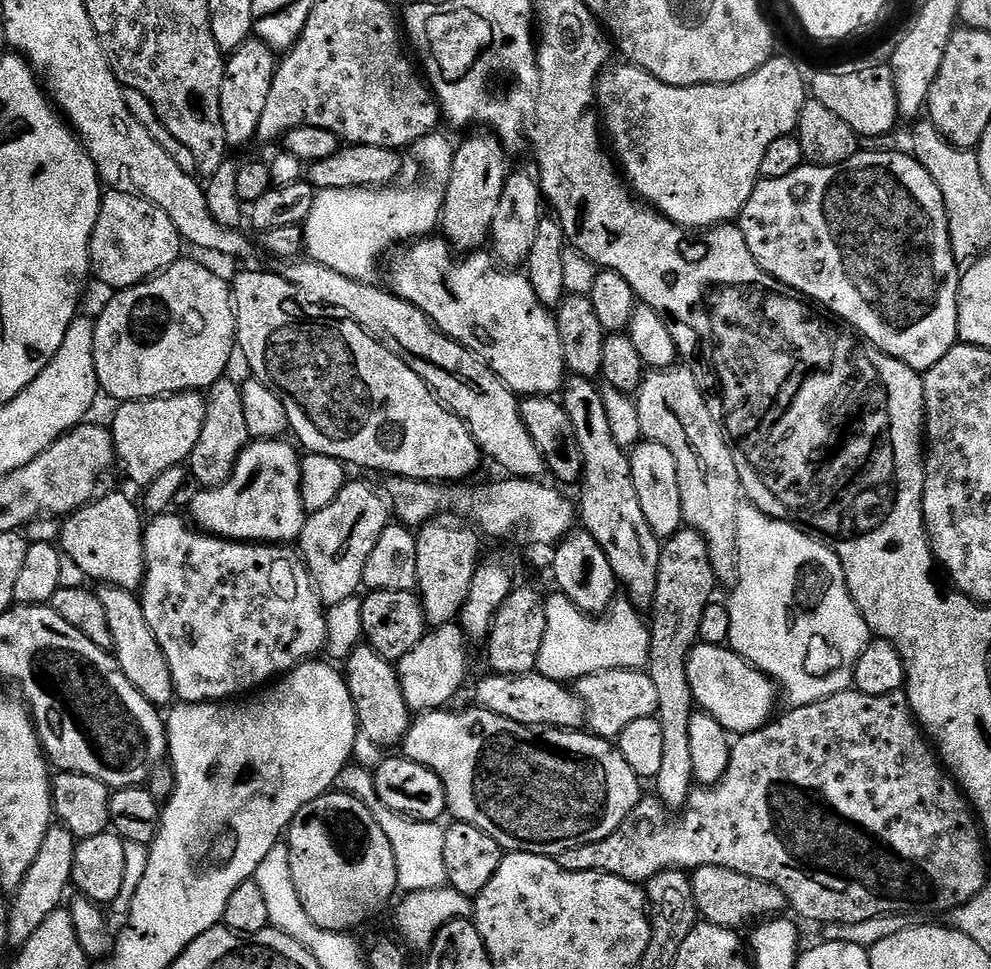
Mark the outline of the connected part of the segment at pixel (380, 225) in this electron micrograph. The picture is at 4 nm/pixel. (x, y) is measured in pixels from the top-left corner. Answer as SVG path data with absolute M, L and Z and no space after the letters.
M426 135L414 146L414 152L420 155L420 164L424 167L424 184L408 184L405 188L385 186L317 191L314 206L310 206L308 219L302 225L307 259L330 266L330 270L338 270L338 274L346 274L346 278L372 282L377 279L376 267L382 264L380 255L383 257L401 242L411 242L435 233L454 151L454 144L440 135Z

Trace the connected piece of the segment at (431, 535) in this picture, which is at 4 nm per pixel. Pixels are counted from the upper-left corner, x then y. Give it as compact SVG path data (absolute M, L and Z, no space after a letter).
M452 522L425 524L416 532L418 550L416 586L424 607L424 617L432 626L451 624L459 617L462 606L466 602L466 594L470 594L470 586L474 582L476 565L482 559L481 537L471 527L455 528L452 524L444 523Z

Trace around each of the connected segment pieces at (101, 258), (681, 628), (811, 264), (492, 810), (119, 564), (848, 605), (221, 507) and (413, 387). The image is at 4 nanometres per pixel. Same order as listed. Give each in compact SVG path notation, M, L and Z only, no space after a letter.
M108 190L103 193L98 222L92 231L90 249L91 271L102 283L109 284L112 290L123 290L133 288L144 280L151 280L156 273L163 272L165 268L169 268L181 259L180 248L182 249L182 241L174 222L170 222L170 218L166 218L166 214L158 210L158 206L130 192Z
M684 526L663 541L658 562L658 586L650 609L650 654L646 671L658 693L655 717L662 726L662 770L658 770L654 778L654 792L669 810L683 808L694 787L690 762L690 718L694 701L690 678L686 678L686 662L700 639L702 610L713 603L715 588L718 588L718 581L714 566L710 566L710 554L702 534Z
M861 150L854 158L842 162L838 166L820 168L817 164L808 164L794 170L794 174L786 174L786 178L777 180L761 179L757 183L754 194L750 194L750 202L741 210L738 226L742 230L742 238L746 238L746 246L750 254L754 254L754 262L766 270L778 282L798 290L809 300L815 300L821 308L833 312L839 320L844 320L860 335L878 346L885 354L898 362L910 366L921 374L930 371L958 342L958 290L960 289L961 269L950 250L950 234L946 206L942 202L942 190L930 178L930 174L907 151L904 152L867 152Z
M472 706L469 712L448 711L437 710L417 715L404 739L402 755L407 760L413 760L430 770L434 770L434 774L438 774L438 778L442 778L442 786L446 788L448 812L451 815L456 815L453 817L459 823L478 826L478 830L490 834L490 838L494 838L494 842L498 842L505 853L529 852L539 856L558 858L566 850L581 848L614 834L614 830L618 830L618 826L627 818L630 810L634 810L636 803L642 799L642 791L640 792L642 781L639 776L634 774L634 770L630 770L630 762L626 762L626 758L622 758L619 747L613 741L603 740L600 736L592 735L591 731L566 728L531 728L525 724L510 722L510 718L502 718L498 714L488 712L479 706Z
M112 492L103 496L73 512L59 525L59 547L71 563L72 560L76 563L82 575L100 580L96 582L101 585L113 584L122 590L139 593L144 585L145 517L137 501L135 504L126 493Z
M741 502L738 506L738 570L736 571L735 583L731 585L732 597L726 600L728 613L730 614L730 634L728 635L727 647L737 652L741 658L750 661L760 672L765 672L770 679L778 685L779 691L789 701L791 707L801 708L814 702L822 702L822 698L830 698L839 692L849 691L853 687L852 679L858 658L862 650L866 650L870 633L866 626L866 618L858 610L850 590L846 586L844 571L840 560L832 551L816 539L815 536L798 528L794 524L787 524L784 520L772 520L762 510L758 510L753 504Z
M287 439L257 440L242 450L234 466L234 474L222 486L202 490L190 502L187 511L190 520L199 531L209 536L221 536L223 540L241 540L243 544L279 544L291 545L299 541L304 528L306 513L300 493L301 453L287 444Z
M240 272L236 277L231 277L230 287L232 290L232 306L236 310L236 342L238 352L244 355L244 360L248 363L248 368L255 379L261 380L274 394L278 394L278 399L282 401L283 408L286 409L286 418L291 435L296 435L300 439L299 447L309 453L317 452L326 454L330 458L340 461L345 466L353 464L356 468L369 468L372 472L389 472L387 475L392 478L405 476L411 480L430 480L433 482L464 482L467 476L472 476L480 468L482 453L480 447L474 442L470 430L449 408L441 404L438 397L406 366L406 362L396 353L391 352L384 344L379 344L368 332L364 332L352 320L310 320L305 318L300 310L300 305L295 299L290 298L290 289L285 282L283 275L272 272Z

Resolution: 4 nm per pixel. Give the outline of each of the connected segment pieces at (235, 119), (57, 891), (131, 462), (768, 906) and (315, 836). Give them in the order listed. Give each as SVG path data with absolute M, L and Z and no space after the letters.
M255 38L248 39L227 57L220 91L220 109L222 130L226 130L229 149L244 148L256 140L258 122L262 122L262 110L266 110L266 101L270 99L270 86L274 82L277 63L277 53Z
M56 822L46 830L46 838L42 838L42 850L38 850L38 858L34 858L34 866L26 870L26 878L22 878L22 886L18 886L8 904L8 943L19 950L24 943L61 907L60 904L72 884L72 867L77 841L66 830L64 825Z
M178 392L175 396L159 396L153 400L125 400L119 405L120 408L112 416L112 424L110 423L110 431L112 433L112 441L116 447L116 458L119 467L124 467L124 472L139 486L147 486L154 482L154 478L158 478L158 474L166 474L166 470L181 467L187 461L188 455L194 450L194 446L198 446L198 437L202 435L202 422L206 422L206 406L204 405L205 397L200 392Z
M702 866L691 873L690 879L697 913L714 926L744 930L744 927L755 926L765 918L779 917L783 913L780 911L788 908L788 899L778 886L770 886L770 882L750 878L722 866Z
M339 790L314 798L314 802L302 806L302 810L298 810L292 819L286 833L286 843L290 850L290 874L294 878L298 898L309 918L322 930L351 933L356 930L352 928L366 923L388 903L393 903L392 895L398 892L394 850L390 850L390 838L382 834L382 826L374 822L374 814L370 814L370 810L366 810L358 798Z

